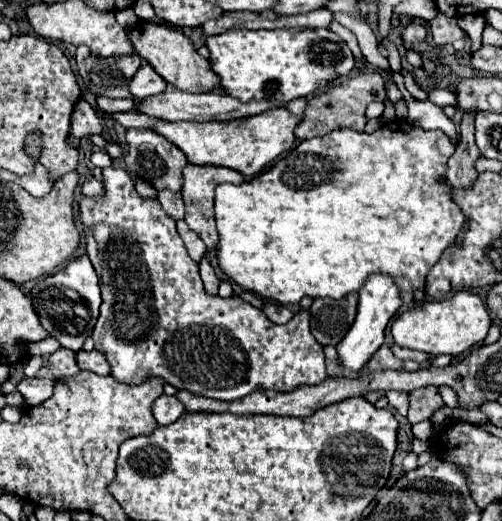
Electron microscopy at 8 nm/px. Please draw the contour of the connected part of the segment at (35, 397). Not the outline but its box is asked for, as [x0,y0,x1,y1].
[16,377,54,407]

